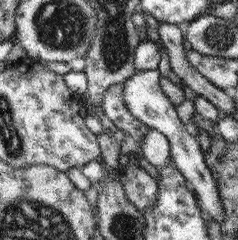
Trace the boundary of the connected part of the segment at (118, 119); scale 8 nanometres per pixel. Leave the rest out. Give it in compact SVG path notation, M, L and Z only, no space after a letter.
M123 83L112 84L102 94L100 108L107 118L122 130L125 135L131 136L140 142L148 131L148 126L139 122L130 112L123 102Z

